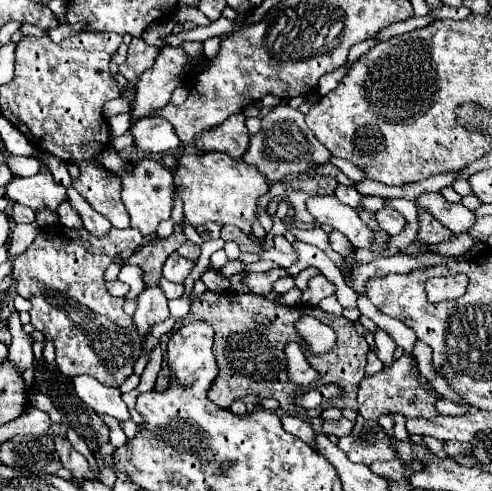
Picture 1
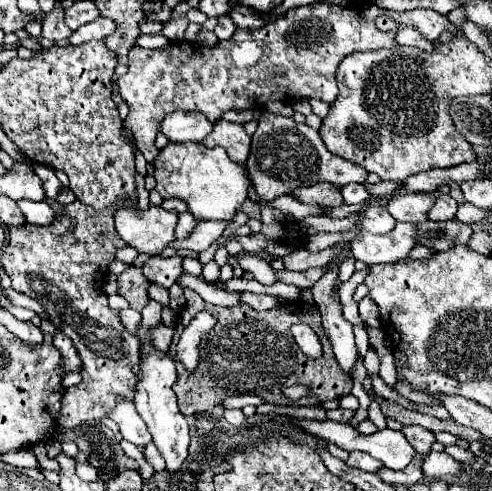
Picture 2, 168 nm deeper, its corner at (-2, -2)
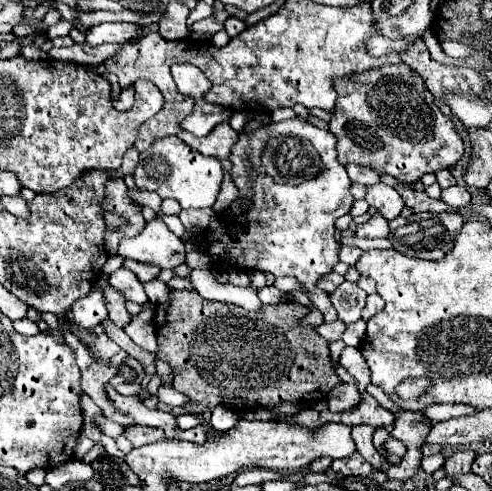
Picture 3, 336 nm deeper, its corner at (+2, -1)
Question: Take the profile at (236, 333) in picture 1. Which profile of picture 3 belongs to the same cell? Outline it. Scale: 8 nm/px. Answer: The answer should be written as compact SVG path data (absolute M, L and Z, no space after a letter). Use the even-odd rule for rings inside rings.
M173 290L163 306L155 306L155 326L159 342L157 358L165 360L171 366L175 390L189 398L183 410L187 414L201 414L205 408L225 404L241 412L255 406L267 408L283 400L297 404L325 400L329 392L337 384L341 384L341 378L335 376L331 368L329 342L317 334L315 326L301 324L307 314L309 308L293 300L283 300L273 306L265 304L259 312L249 312L235 304L205 300L195 290ZM307 352L313 352L315 358L311 358Z

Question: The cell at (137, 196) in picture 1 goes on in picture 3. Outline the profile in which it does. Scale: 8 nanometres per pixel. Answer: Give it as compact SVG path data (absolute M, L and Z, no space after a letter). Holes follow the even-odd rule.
M155 216L137 236L119 242L119 254L161 268L177 268L185 262L185 242L177 238L159 216Z

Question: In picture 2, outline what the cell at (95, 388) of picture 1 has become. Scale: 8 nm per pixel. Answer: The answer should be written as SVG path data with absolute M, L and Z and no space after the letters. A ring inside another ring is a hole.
M119 401L119 405L109 413L109 417L119 425L119 431L125 441L129 441L141 449L152 441L152 436L147 431L147 425L137 415L137 409L133 403Z

